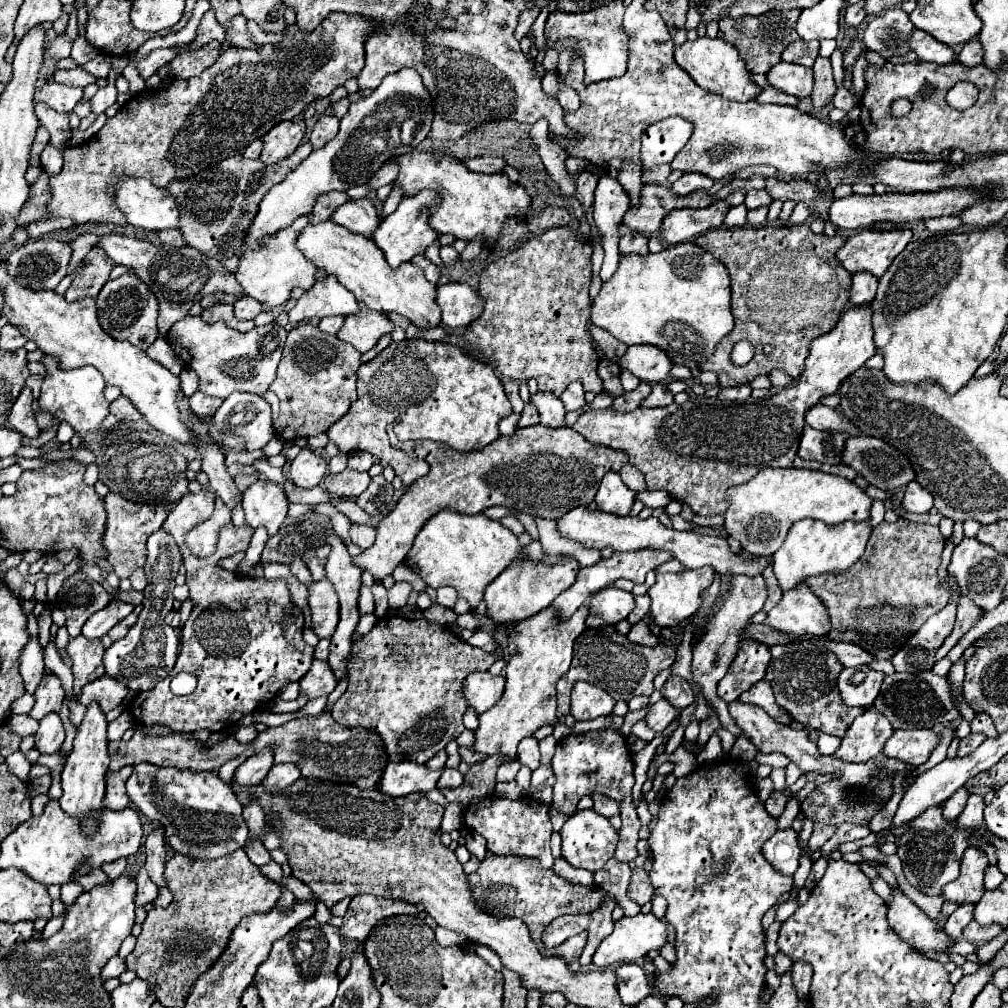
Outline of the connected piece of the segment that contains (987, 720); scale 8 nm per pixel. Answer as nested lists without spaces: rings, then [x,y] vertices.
[[[975,713],[973,721],[971,721],[971,731],[977,733],[985,733],[987,737],[995,737],[997,731],[995,731],[995,725],[993,725],[993,719],[989,715],[983,715],[983,713]]]

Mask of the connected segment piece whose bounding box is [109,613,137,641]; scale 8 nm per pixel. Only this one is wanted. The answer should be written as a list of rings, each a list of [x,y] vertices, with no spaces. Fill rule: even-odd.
[[[135,613],[127,615],[125,619],[121,619],[121,621],[119,621],[111,631],[109,631],[109,637],[111,637],[113,641],[117,641],[117,639],[125,637],[125,635],[127,635],[127,631],[129,631],[129,627],[131,627],[135,621],[137,621],[137,615],[135,615]]]

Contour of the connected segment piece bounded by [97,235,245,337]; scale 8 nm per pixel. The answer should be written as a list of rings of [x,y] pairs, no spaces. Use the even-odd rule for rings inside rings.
[[[105,235],[97,245],[103,247],[105,253],[117,265],[133,267],[135,273],[143,279],[143,283],[147,283],[147,287],[151,287],[151,291],[159,299],[157,325],[159,325],[159,335],[161,337],[167,335],[167,331],[171,329],[171,325],[175,321],[183,319],[189,313],[193,303],[199,303],[209,293],[223,291],[223,293],[235,295],[237,299],[245,297],[245,291],[243,291],[243,287],[239,287],[235,275],[223,271],[223,265],[219,261],[205,257],[197,249],[171,247],[171,245],[159,245],[157,247],[153,243],[139,241],[139,239],[133,239],[133,237],[123,237],[123,235]]]

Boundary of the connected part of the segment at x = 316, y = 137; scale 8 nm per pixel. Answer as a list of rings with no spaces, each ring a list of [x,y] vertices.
[[[321,115],[309,137],[309,141],[313,143],[313,149],[327,145],[337,131],[339,131],[339,119],[335,115]]]

